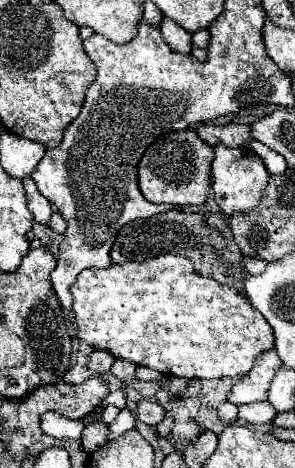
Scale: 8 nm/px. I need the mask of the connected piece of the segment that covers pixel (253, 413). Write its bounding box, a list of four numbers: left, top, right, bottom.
[238,401,274,425]

